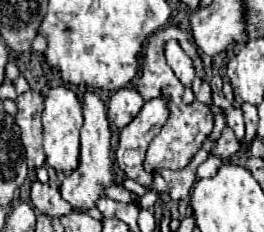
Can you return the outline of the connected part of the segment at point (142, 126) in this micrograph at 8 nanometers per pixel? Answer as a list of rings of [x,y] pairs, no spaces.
[[[158,96],[148,100],[140,114],[120,132],[120,144],[116,150],[116,160],[120,162],[120,168],[126,172],[128,178],[136,180],[138,184],[150,188],[152,176],[144,170],[144,154],[152,138],[160,132],[160,128],[166,124],[170,116],[168,98]]]

